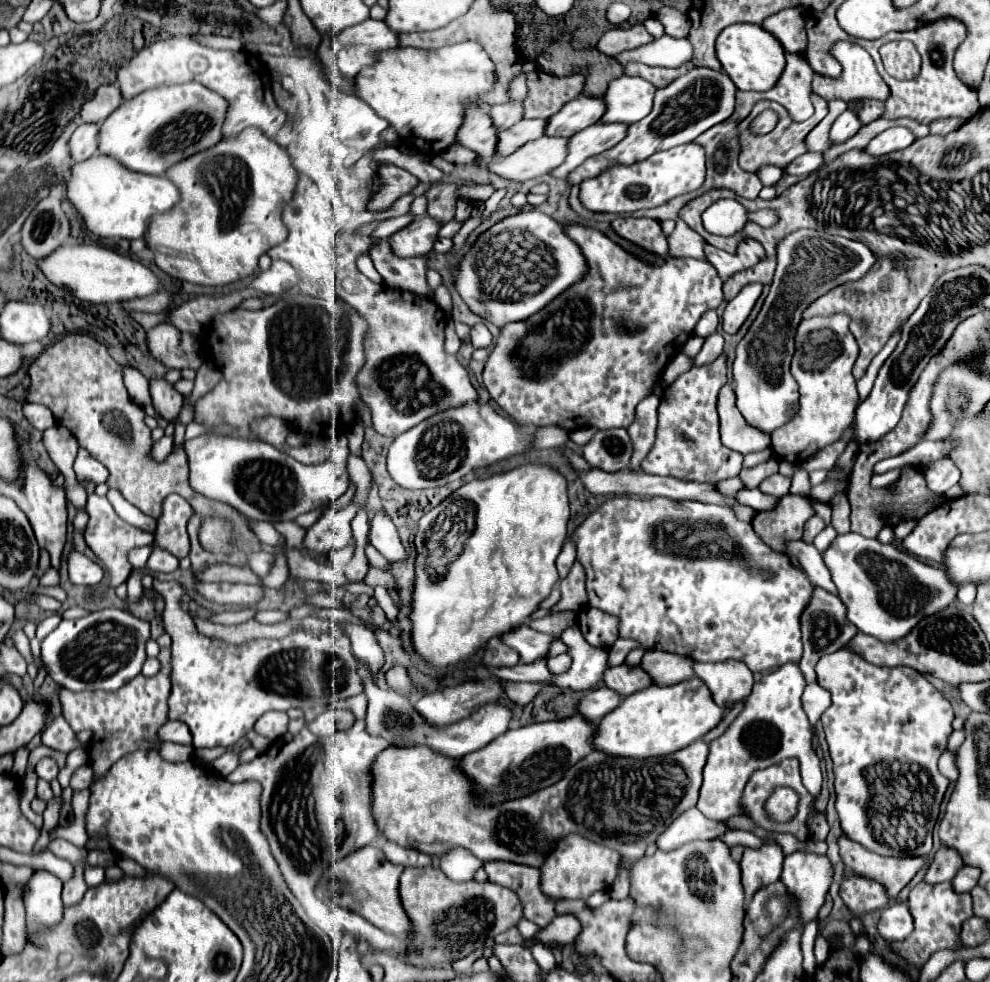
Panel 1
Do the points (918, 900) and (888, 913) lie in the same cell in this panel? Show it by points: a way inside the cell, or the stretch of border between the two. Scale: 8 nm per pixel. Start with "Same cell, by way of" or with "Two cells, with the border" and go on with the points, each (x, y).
Two cells, with the border (892, 943), (895, 941), (906, 940), (906, 938), (908, 938), (908, 936), (910, 936), (910, 934), (913, 932), (913, 918), (910, 914), (907, 903)

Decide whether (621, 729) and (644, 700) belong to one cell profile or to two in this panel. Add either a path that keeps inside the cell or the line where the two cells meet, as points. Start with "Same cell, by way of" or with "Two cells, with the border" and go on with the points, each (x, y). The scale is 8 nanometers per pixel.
Same cell, by way of (624, 709)

